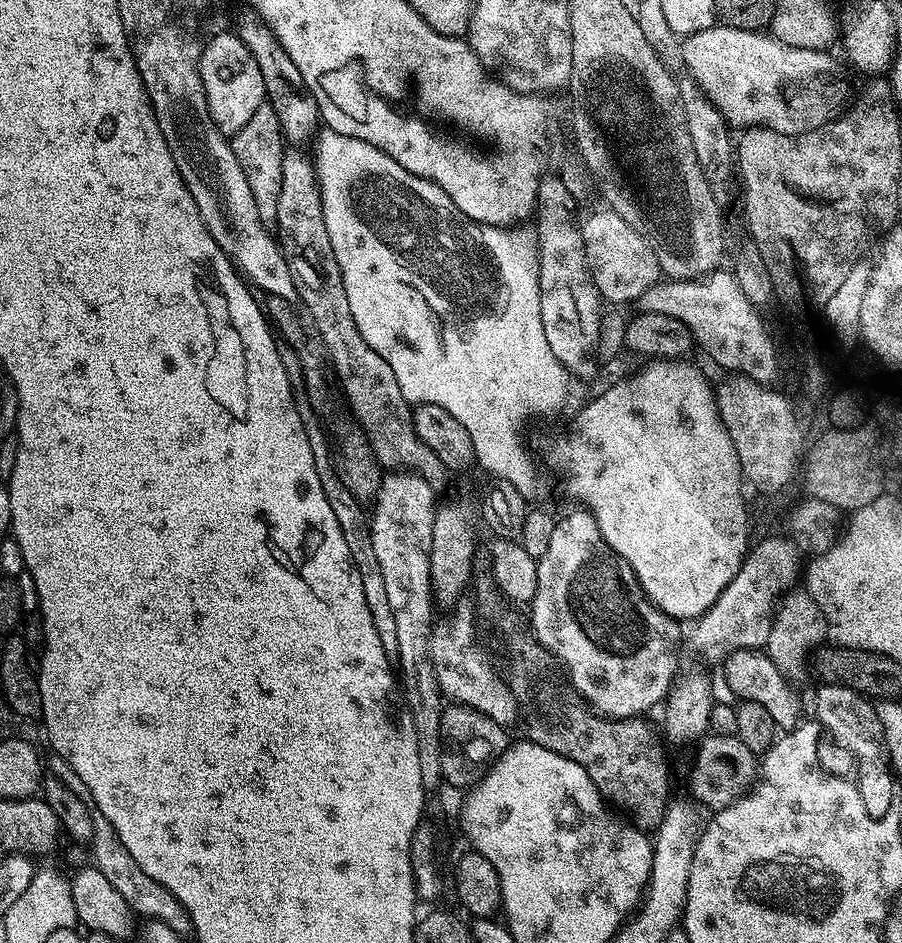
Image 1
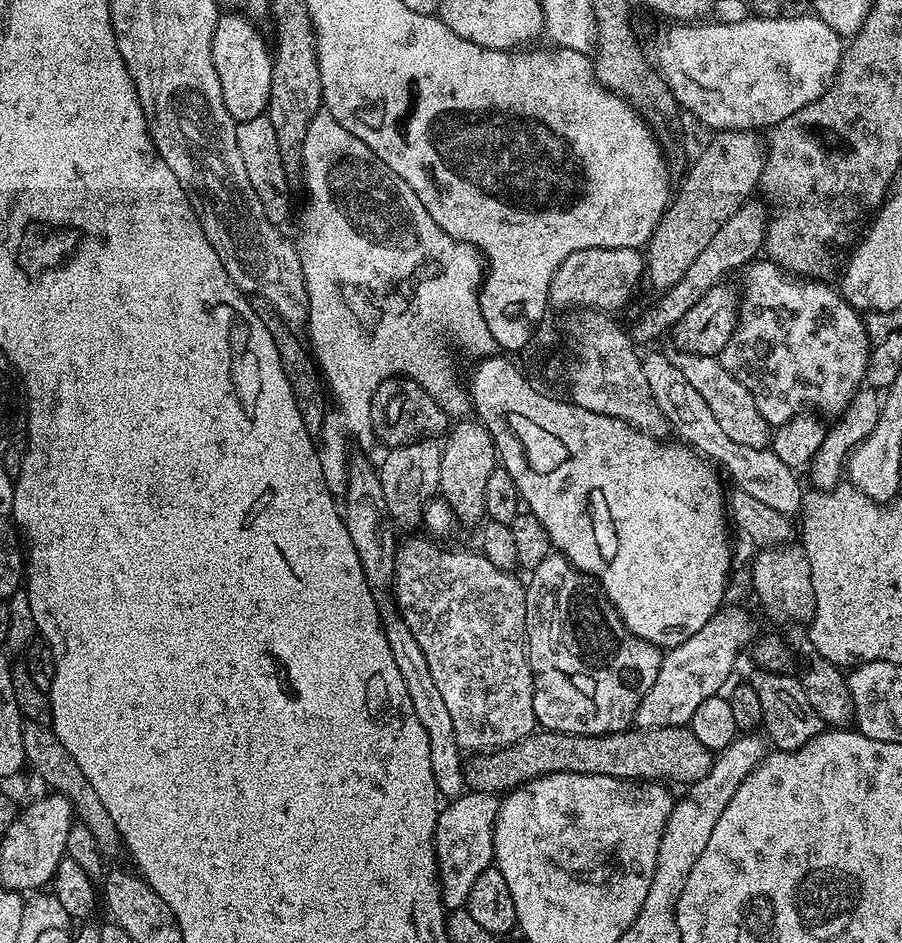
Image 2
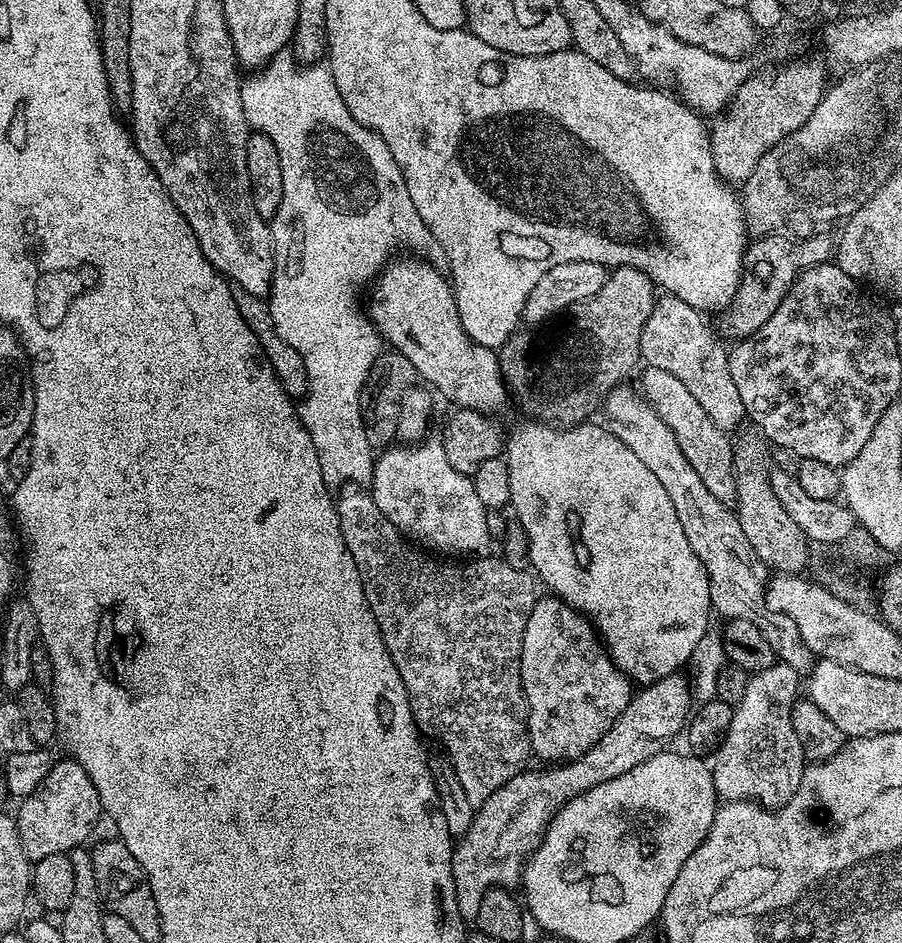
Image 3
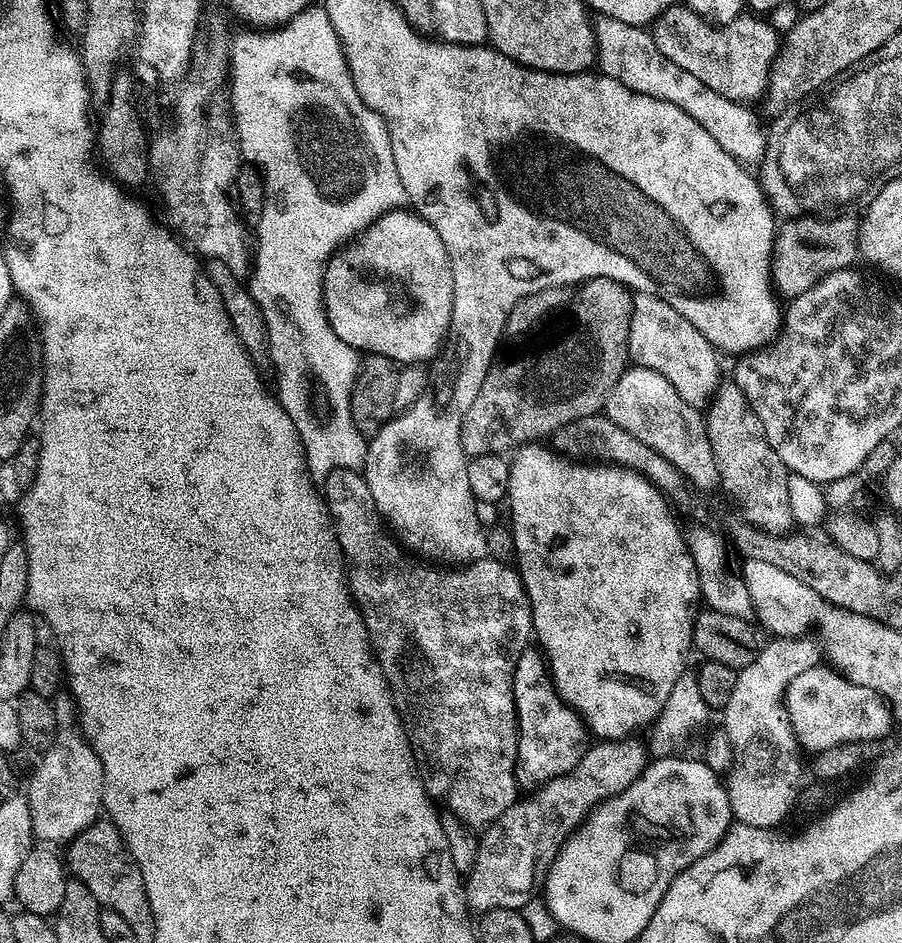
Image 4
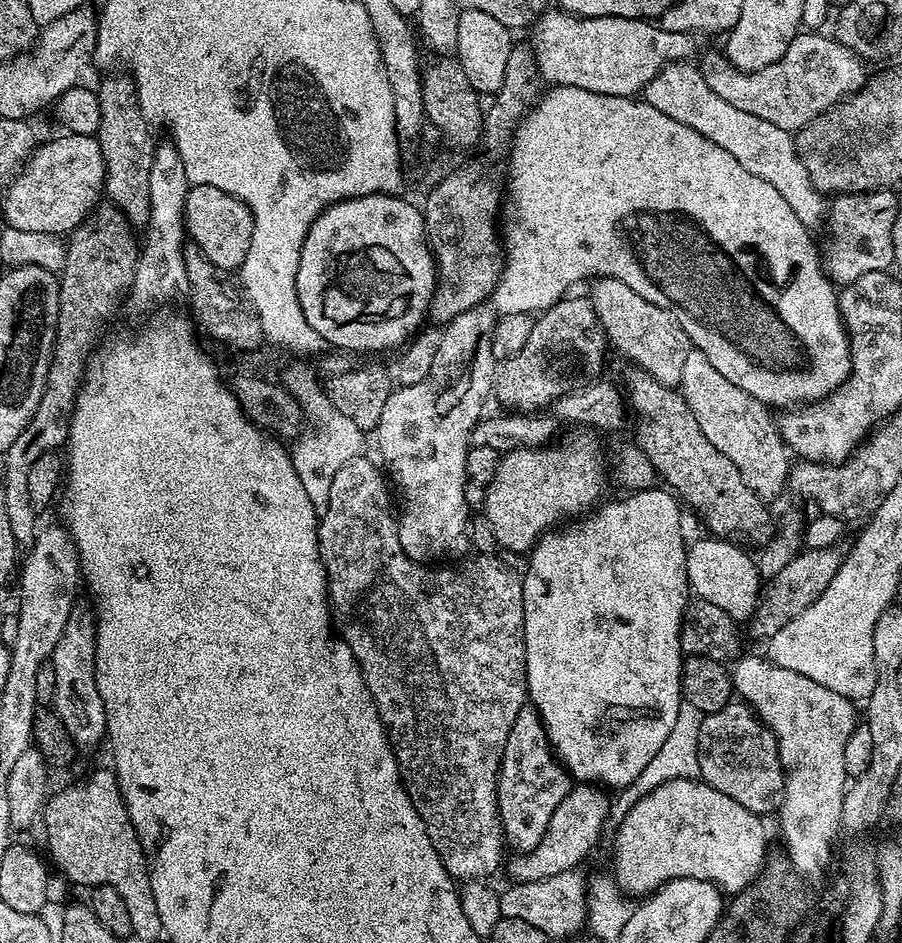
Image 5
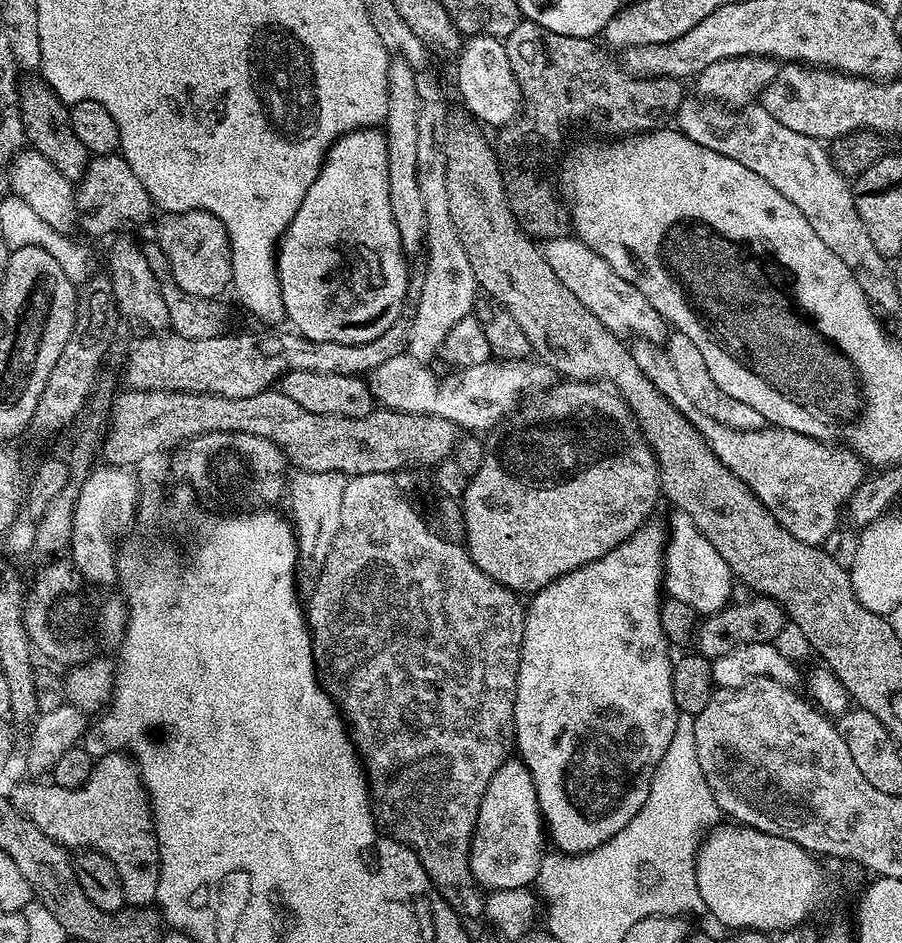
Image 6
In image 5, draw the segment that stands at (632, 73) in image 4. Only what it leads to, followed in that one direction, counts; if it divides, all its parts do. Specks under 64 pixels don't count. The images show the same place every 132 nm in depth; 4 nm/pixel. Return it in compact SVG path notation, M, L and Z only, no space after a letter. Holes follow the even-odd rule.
M692 62L666 65L646 85L642 98L654 106L654 110L662 110L662 114L674 118L674 122L682 122L682 126L690 126L698 130L702 138L710 138L710 142L722 146L726 154L746 166L750 174L762 178L762 182L770 182L770 186L786 198L790 210L798 214L798 222L802 222L802 226L809 230L816 230L819 224L821 227L826 216L826 196L810 182L808 165L805 157L796 151L793 133L778 130L774 122L754 118L754 114L746 114L746 110L738 110L730 106L730 102L718 98L718 94L706 86L706 78L702 78L699 67Z

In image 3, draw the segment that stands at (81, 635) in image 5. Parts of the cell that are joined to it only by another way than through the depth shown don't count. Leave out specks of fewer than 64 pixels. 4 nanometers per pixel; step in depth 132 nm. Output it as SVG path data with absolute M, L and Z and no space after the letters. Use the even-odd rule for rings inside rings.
M71 758L63 759L60 761L57 759L53 763L50 774L46 774L42 786L38 786L38 790L34 790L34 794L23 797L19 801L20 809L14 812L14 819L20 830L24 853L32 862L46 858L46 854L69 853L73 848L87 845L89 843L87 841L88 835L91 834L96 819L102 816L98 790L94 786L90 774L82 768L78 761Z

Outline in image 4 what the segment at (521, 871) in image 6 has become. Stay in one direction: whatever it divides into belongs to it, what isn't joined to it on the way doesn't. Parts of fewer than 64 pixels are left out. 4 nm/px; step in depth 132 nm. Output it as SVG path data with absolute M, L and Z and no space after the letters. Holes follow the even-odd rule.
M526 650L520 656L514 672L514 698L516 699L516 731L518 733L516 782L521 789L537 790L554 778L574 770L574 766L578 766L578 762L582 762L582 758L587 754L590 744L589 741L584 741L584 736L586 737L584 721L565 704L556 692L556 687L552 685L548 665L539 651Z

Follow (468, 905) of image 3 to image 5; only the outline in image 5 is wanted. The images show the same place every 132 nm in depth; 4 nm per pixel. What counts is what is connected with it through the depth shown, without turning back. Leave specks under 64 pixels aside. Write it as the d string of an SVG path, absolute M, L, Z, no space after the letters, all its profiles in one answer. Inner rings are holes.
M596 786L573 787L568 796L562 798L558 810L554 810L550 826L546 834L542 834L542 842L538 842L534 850L513 855L513 860L507 861L512 880L517 884L538 882L539 879L551 878L564 870L581 867L583 860L591 854L592 847L599 842L600 831L608 820L608 800L603 794Z

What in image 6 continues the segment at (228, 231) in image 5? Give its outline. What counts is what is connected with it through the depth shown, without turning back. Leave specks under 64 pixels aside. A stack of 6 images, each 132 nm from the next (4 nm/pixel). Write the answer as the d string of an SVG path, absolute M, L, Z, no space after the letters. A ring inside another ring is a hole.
M190 210L175 214L164 214L159 217L160 225L156 228L155 243L164 251L164 258L168 262L168 271L174 278L174 282L186 294L194 294L198 298L220 298L225 291L229 291L232 282L232 242L226 234L226 226L218 218L214 218L212 212L202 210Z

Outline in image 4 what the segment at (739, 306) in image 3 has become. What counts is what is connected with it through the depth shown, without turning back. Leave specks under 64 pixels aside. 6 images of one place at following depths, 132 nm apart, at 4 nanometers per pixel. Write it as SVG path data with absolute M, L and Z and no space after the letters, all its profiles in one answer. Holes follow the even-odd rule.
M845 214L831 218L793 216L779 225L773 257L775 285L791 298L810 290L831 272L851 269L860 256L861 221Z

